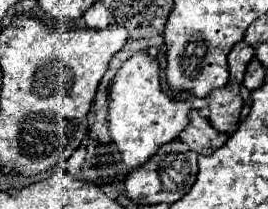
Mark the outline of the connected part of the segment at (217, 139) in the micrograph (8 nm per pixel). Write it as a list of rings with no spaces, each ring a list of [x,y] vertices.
[[[193,109],[189,113],[189,123],[187,127],[181,131],[179,135],[181,141],[185,141],[189,145],[189,149],[193,149],[195,153],[201,155],[209,155],[213,151],[217,151],[227,139],[229,133],[221,133],[217,131],[207,117],[203,117],[197,109]]]

